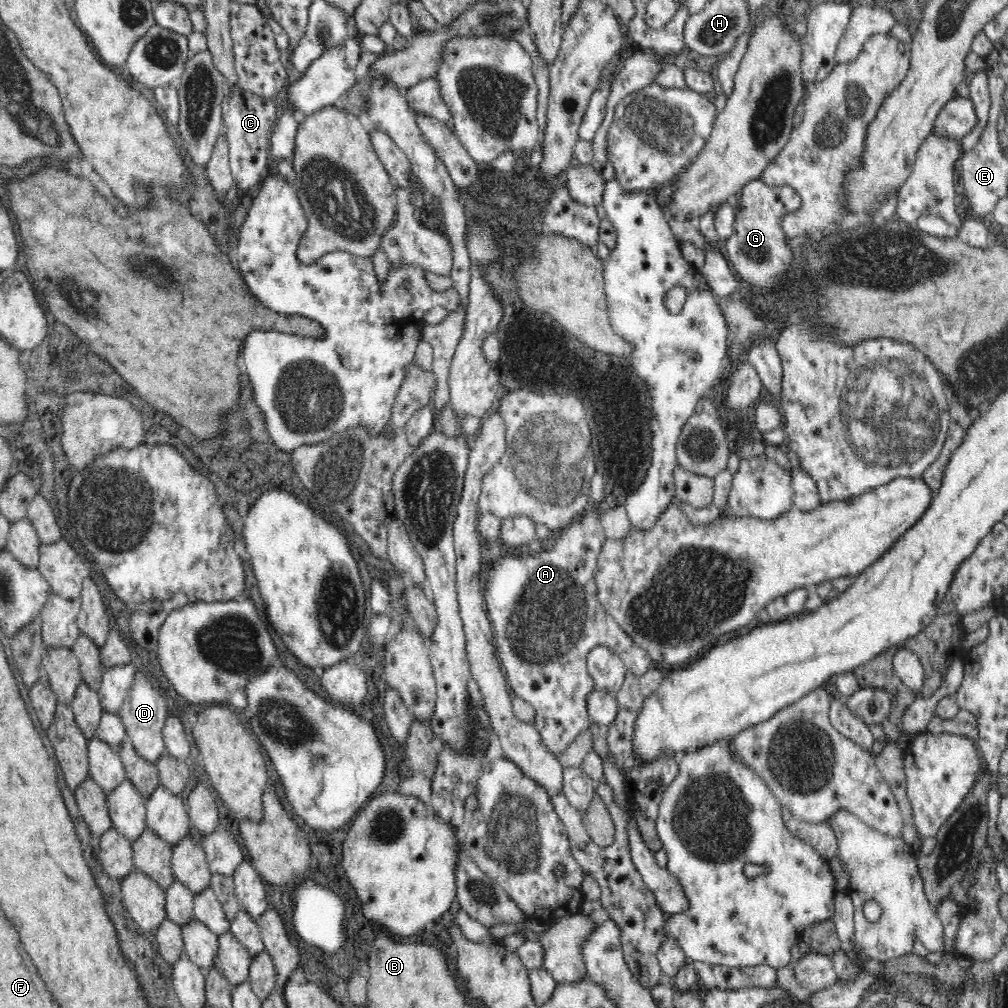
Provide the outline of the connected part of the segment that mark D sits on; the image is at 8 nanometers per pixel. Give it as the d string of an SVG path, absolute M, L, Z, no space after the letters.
M142 672L136 674L136 680L129 688L126 700L118 714L123 721L127 740L134 746L138 755L151 763L156 763L166 753L165 745L163 744L163 729L169 714L168 710L166 710L164 696L150 682L148 676L144 676Z

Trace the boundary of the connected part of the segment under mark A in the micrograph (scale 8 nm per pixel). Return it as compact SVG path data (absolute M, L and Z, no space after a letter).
M595 472L591 478L590 498L596 506L592 506L590 512L586 512L586 516L570 525L560 535L560 538L556 539L556 544L550 550L542 550L539 553L531 555L521 555L517 552L506 552L495 563L493 568L488 572L488 578L486 578L486 584L484 584L483 599L485 600L485 608L487 609L487 617L492 625L495 650L498 650L498 658L500 658L500 664L502 664L503 672L507 679L507 684L510 687L510 691L520 698L524 699L528 704L534 707L536 713L536 720L534 722L535 729L540 735L540 743L543 744L544 749L550 753L550 755L560 758L566 748L578 737L580 732L584 729L589 729L590 721L587 714L586 696L596 688L594 679L590 676L589 669L587 668L587 656L594 647L606 646L612 650L618 652L616 646L620 646L620 654L630 650L632 639L628 638L628 633L620 629L619 624L615 621L613 616L602 606L602 603L598 600L597 586L594 580L594 572L596 569L597 560L606 542L603 534L602 524L600 523L600 514L598 514L598 504L604 500L604 479L600 472Z

